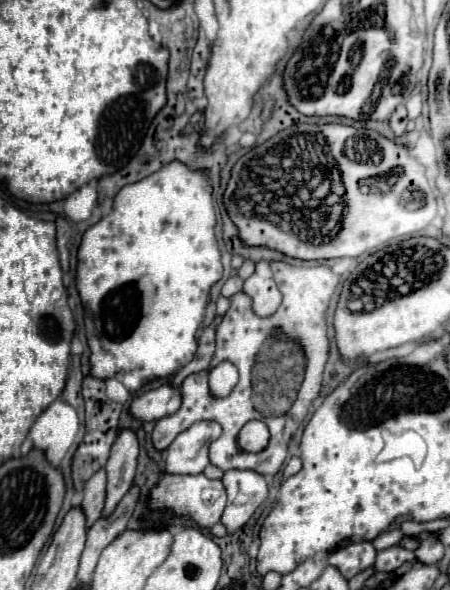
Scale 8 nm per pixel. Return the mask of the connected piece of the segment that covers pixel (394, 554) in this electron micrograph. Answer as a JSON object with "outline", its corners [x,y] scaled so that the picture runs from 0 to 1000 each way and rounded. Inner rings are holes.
{"outline":[[[873,925],[873,929],[847,932],[847,936],[838,939],[831,961],[838,969],[869,969],[882,966],[891,956],[918,953],[918,949],[922,949],[922,939],[918,939],[918,936],[896,932],[896,929],[887,929],[887,925]]]}

